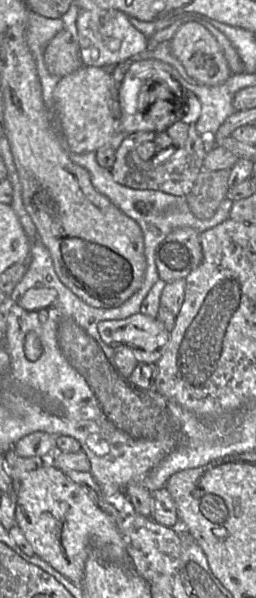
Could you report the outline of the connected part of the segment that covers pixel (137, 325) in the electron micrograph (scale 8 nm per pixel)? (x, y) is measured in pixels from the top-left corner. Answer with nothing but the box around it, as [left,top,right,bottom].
[97,313,169,364]

